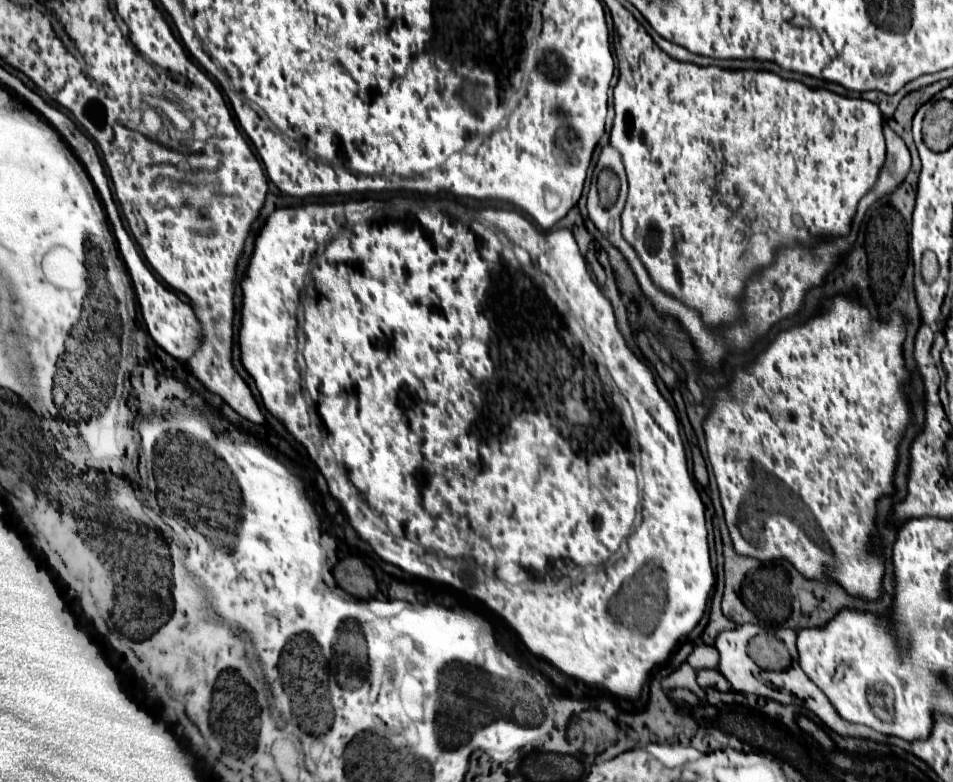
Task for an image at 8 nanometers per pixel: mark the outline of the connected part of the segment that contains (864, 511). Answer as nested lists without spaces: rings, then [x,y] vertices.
[[[838,296],[834,300],[828,300],[826,304],[820,304],[820,316],[808,320],[808,324],[802,324],[802,326],[796,326],[788,332],[780,332],[776,336],[776,340],[768,346],[768,348],[762,348],[756,356],[756,362],[744,370],[736,370],[736,378],[730,386],[730,390],[720,390],[716,392],[714,396],[714,404],[712,404],[712,412],[710,416],[704,420],[704,432],[706,432],[706,444],[708,444],[708,458],[710,458],[710,464],[712,464],[712,470],[714,470],[714,476],[716,476],[716,482],[718,482],[718,490],[720,490],[720,500],[722,500],[722,508],[724,508],[724,516],[726,516],[726,524],[728,524],[728,530],[730,530],[730,536],[732,536],[732,542],[734,542],[734,548],[738,554],[746,554],[746,556],[752,556],[752,558],[758,558],[762,562],[766,560],[776,560],[776,558],[786,558],[788,562],[792,562],[802,574],[806,574],[806,578],[820,578],[822,574],[824,576],[832,576],[836,582],[840,582],[852,596],[860,596],[860,598],[868,598],[868,600],[876,600],[882,592],[882,586],[880,586],[880,580],[882,580],[882,574],[884,574],[884,564],[882,564],[882,558],[878,556],[872,556],[868,550],[870,550],[870,536],[876,532],[872,520],[874,520],[874,512],[876,512],[876,500],[882,496],[882,494],[890,494],[892,492],[892,476],[894,476],[894,464],[896,464],[896,446],[898,446],[898,440],[906,428],[906,424],[910,420],[906,420],[906,414],[904,414],[904,408],[908,410],[908,406],[902,406],[904,402],[904,392],[902,392],[902,384],[908,380],[908,372],[904,370],[904,358],[902,358],[902,342],[904,342],[904,318],[900,314],[894,314],[890,322],[872,322],[870,314],[858,306],[856,298],[854,296]]]

